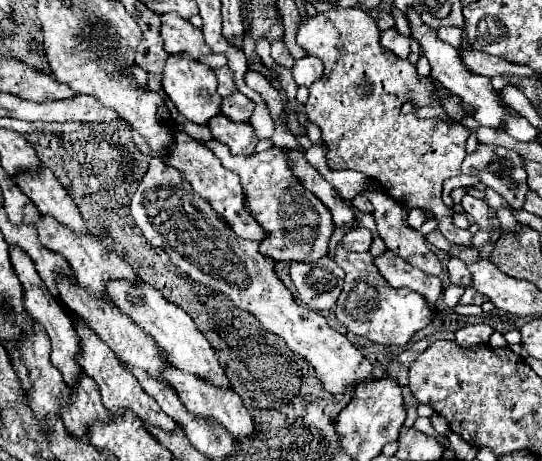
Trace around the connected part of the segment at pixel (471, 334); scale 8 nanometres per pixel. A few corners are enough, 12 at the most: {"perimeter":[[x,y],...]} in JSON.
{"perimeter":[[486,324],[464,326],[456,332],[456,344],[488,344],[492,328]]}

